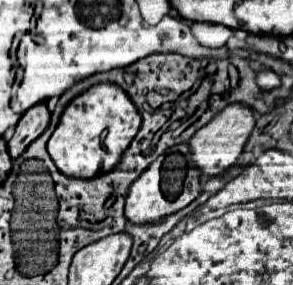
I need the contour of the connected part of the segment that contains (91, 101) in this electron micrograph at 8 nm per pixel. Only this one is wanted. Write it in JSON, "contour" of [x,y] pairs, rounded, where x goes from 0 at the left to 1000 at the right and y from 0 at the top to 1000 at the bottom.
{"contour":[[[341,291],[266,333],[212,396],[212,418],[164,495],[164,537],[225,621],[314,628],[389,600],[416,537],[478,453],[478,396],[444,340],[382,291]]]}

